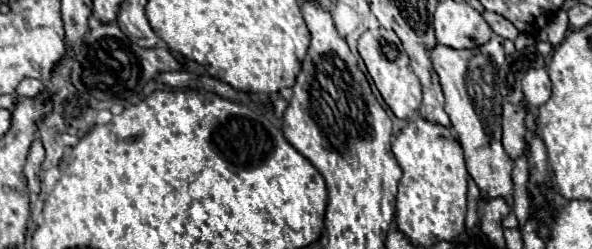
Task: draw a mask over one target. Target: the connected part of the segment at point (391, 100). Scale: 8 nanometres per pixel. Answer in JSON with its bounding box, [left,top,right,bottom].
[358,28,422,120]

